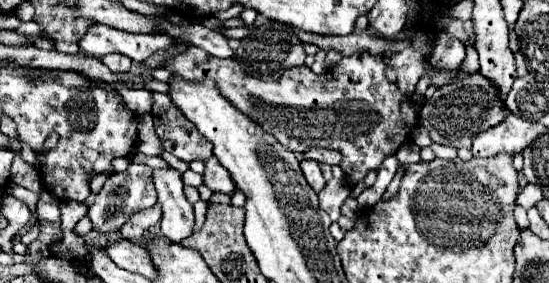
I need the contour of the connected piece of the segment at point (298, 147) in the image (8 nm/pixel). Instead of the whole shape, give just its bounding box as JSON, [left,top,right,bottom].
[162,47,418,185]

